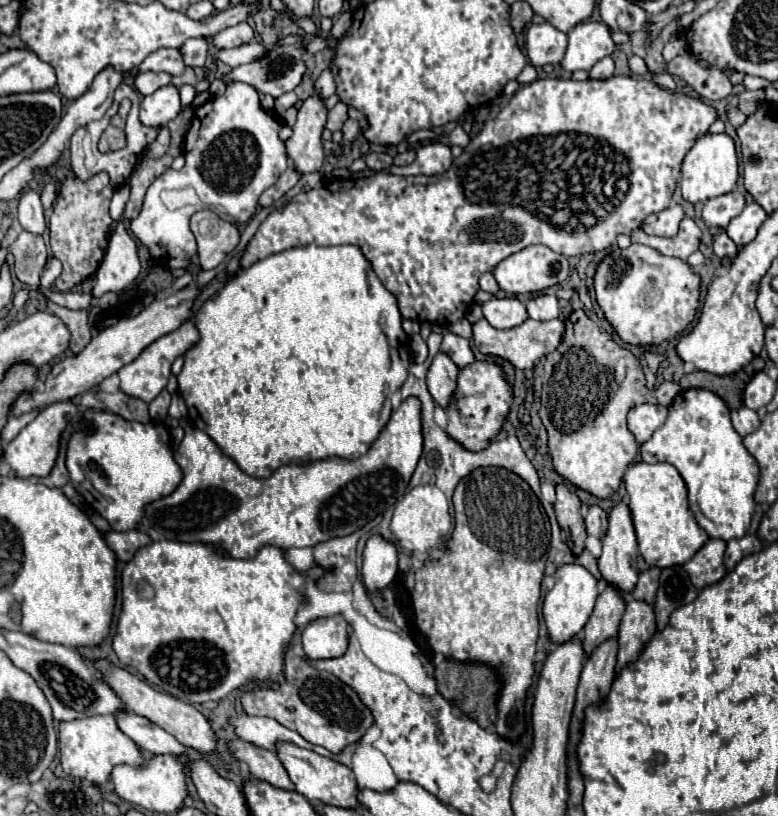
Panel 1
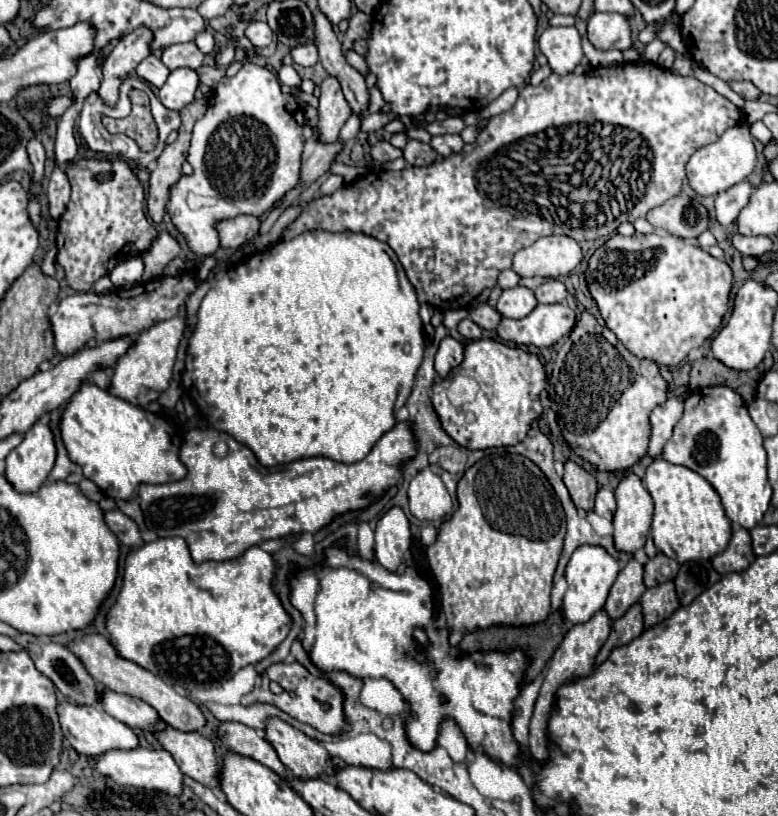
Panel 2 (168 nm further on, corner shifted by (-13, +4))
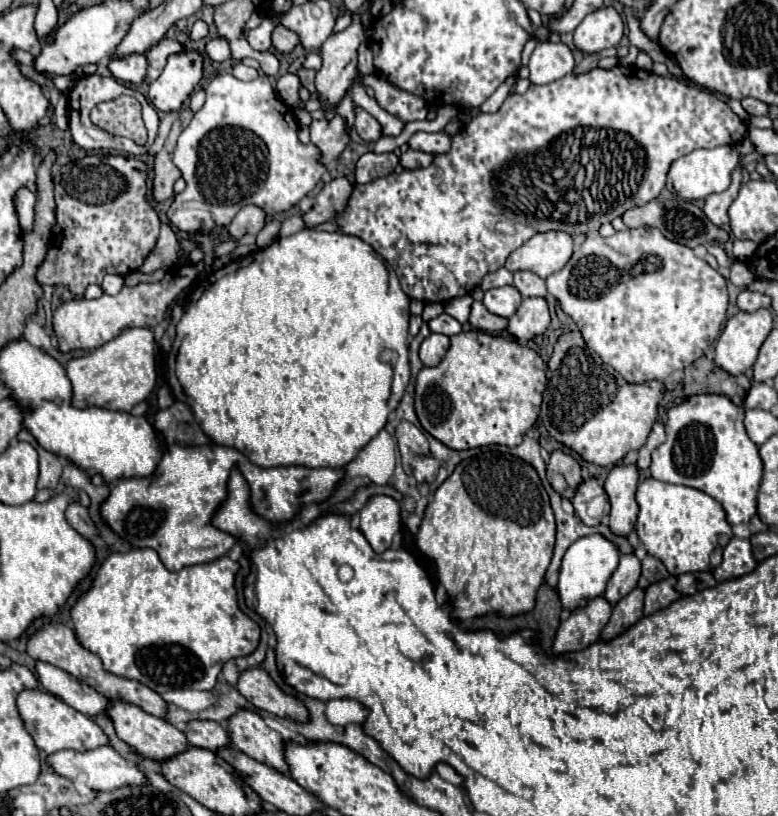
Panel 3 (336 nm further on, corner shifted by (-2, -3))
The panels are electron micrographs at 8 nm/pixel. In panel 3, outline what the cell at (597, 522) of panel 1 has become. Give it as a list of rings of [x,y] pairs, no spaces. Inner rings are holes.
[[[597,478],[583,480],[577,486],[571,504],[575,508],[575,516],[587,526],[597,526],[609,514],[609,496]]]

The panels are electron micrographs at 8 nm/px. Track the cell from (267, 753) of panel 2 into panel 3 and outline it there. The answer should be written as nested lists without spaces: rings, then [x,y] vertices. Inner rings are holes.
[[[191,720],[191,722],[187,722],[185,736],[187,736],[187,742],[191,746],[207,748],[213,752],[229,744],[229,732],[213,720]]]

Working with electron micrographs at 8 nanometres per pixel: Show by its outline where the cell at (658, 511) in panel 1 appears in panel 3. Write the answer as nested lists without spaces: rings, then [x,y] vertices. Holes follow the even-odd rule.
[[[647,478],[637,488],[637,504],[641,508],[637,518],[639,540],[645,544],[651,556],[659,558],[665,564],[669,574],[679,576],[685,572],[711,572],[715,566],[719,566],[723,548],[733,538],[733,532],[731,532],[731,524],[727,522],[727,514],[723,506],[715,498],[707,496],[701,490],[693,490],[689,486],[677,486],[655,478]]]

